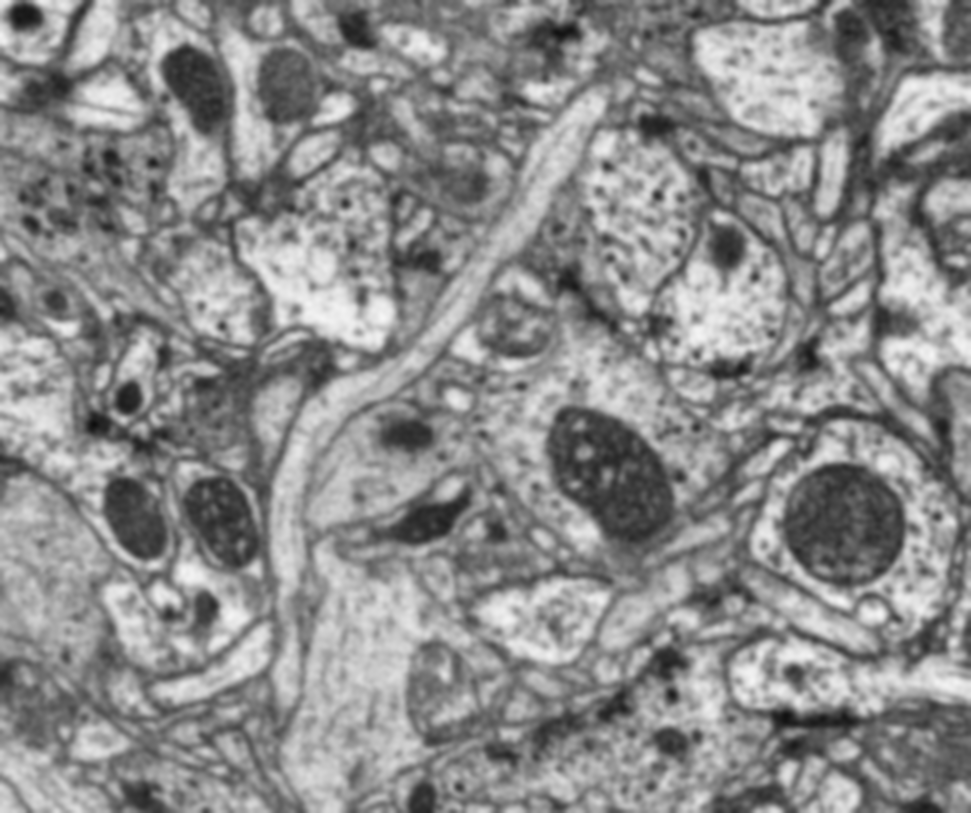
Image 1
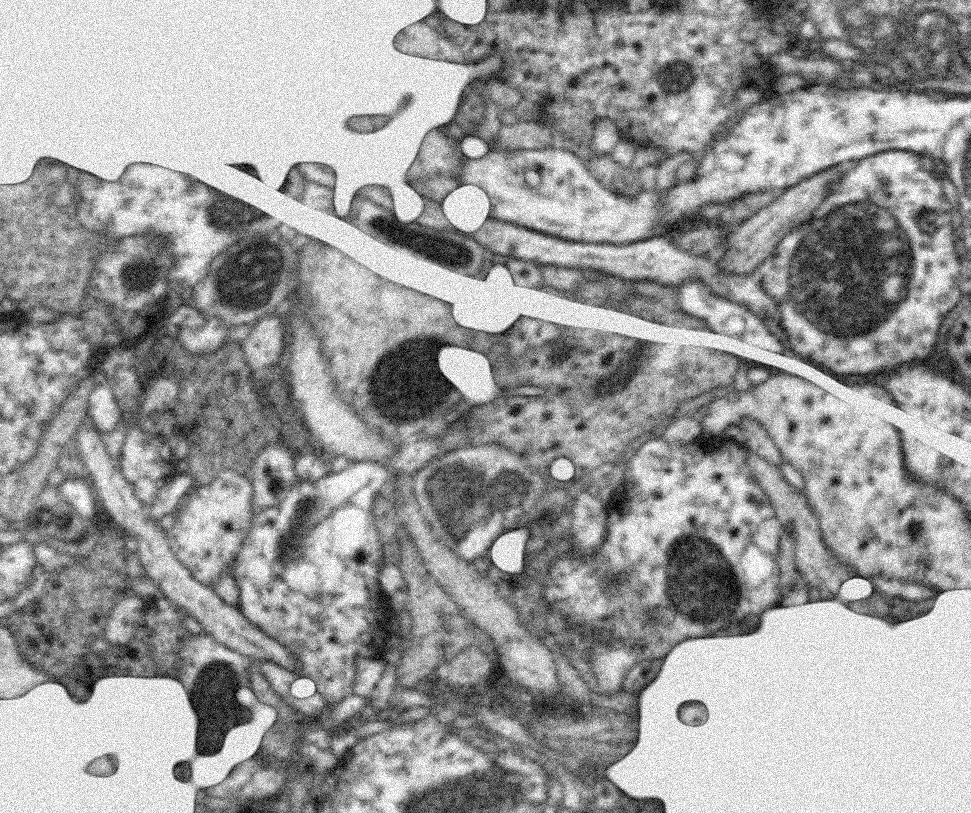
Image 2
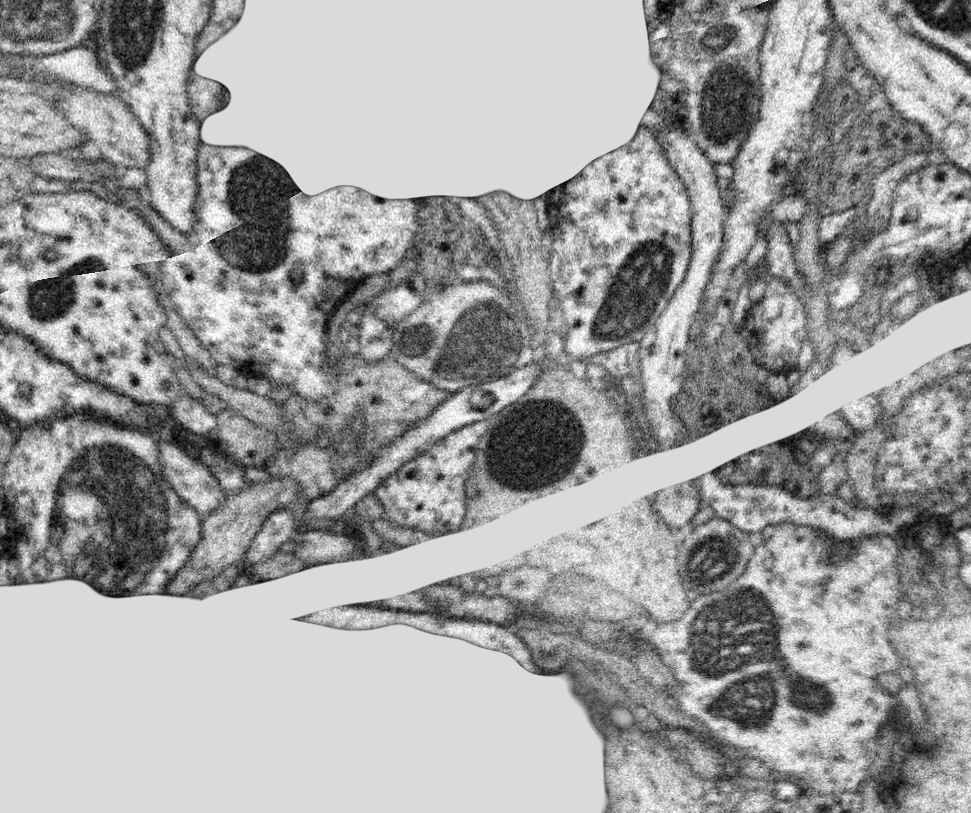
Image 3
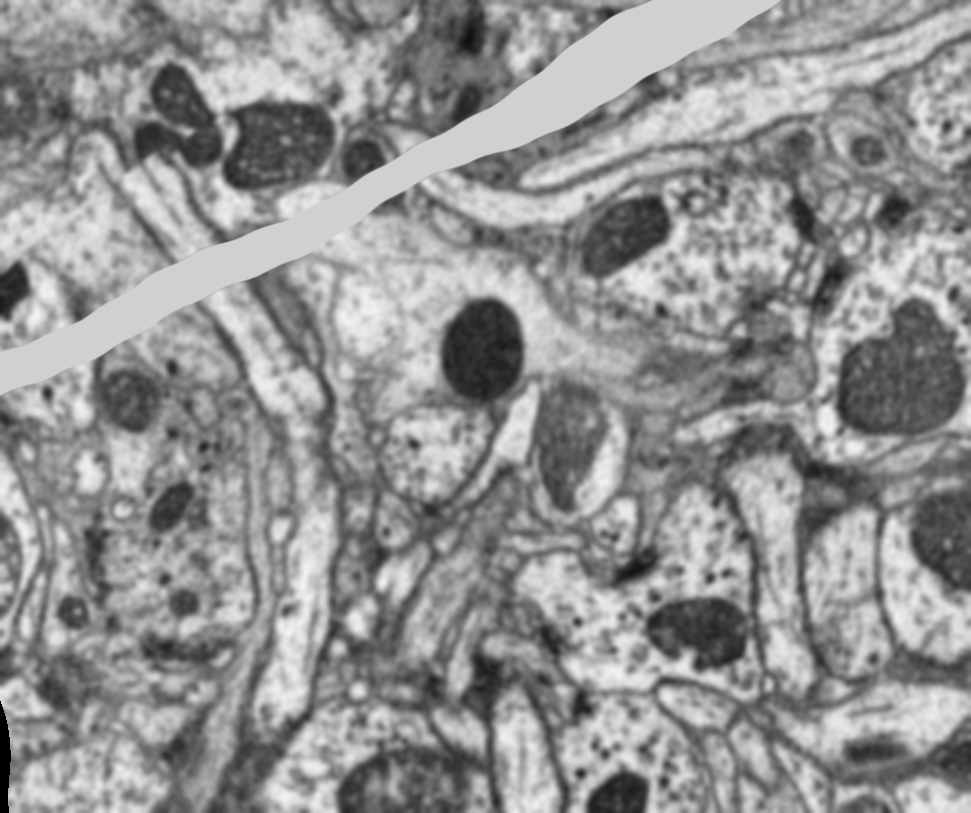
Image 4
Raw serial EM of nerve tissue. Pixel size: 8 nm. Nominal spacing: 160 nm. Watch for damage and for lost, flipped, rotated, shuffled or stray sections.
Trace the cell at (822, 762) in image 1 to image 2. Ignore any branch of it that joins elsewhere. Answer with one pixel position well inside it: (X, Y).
(822, 10)

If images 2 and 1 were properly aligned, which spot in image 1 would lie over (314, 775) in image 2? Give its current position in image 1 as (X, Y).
(320, 41)

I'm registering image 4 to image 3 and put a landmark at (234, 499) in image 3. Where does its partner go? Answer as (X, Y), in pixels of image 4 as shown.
(427, 660)

